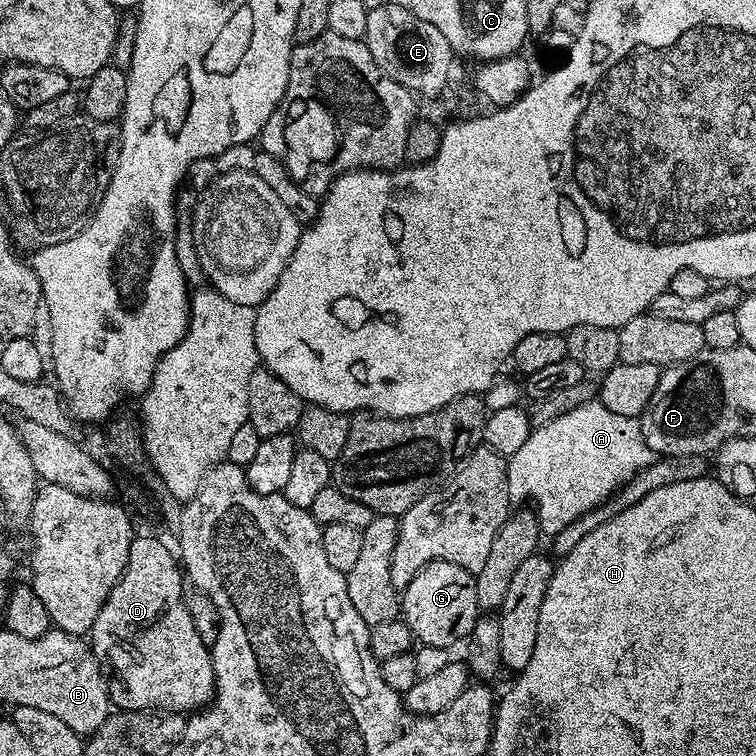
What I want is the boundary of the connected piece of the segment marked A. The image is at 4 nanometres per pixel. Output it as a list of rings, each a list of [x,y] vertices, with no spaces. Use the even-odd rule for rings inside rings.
[[[589,402],[570,410],[570,414],[562,414],[562,418],[554,418],[554,422],[533,427],[526,443],[513,456],[507,457],[508,494],[513,501],[529,496],[536,503],[532,504],[541,533],[551,538],[582,514],[598,507],[606,497],[630,482],[634,474],[651,464],[653,459],[654,454],[646,446],[644,435],[640,432],[639,419],[614,414],[614,410],[606,410],[599,402]]]

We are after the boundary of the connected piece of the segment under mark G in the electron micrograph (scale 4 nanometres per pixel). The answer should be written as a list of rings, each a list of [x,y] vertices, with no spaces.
[[[432,560],[402,590],[400,610],[402,619],[408,624],[408,628],[413,637],[421,645],[429,644],[439,648],[455,649],[456,643],[467,641],[470,630],[474,626],[477,616],[481,615],[482,609],[479,606],[477,591],[475,590],[476,577],[471,572],[462,570],[462,566],[454,566],[454,562],[442,562]]]

